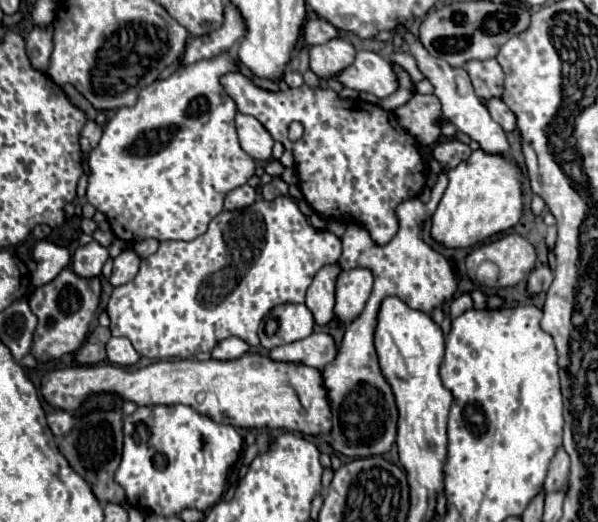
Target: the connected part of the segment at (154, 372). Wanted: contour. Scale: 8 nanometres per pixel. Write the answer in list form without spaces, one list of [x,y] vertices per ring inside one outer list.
[[[245,353],[233,361],[197,361],[173,359],[155,361],[147,367],[127,371],[109,363],[103,365],[77,365],[67,369],[49,371],[41,379],[43,399],[57,409],[75,411],[81,403],[95,393],[115,393],[125,401],[143,405],[189,405],[215,423],[237,425],[243,429],[289,429],[307,435],[331,431],[331,411],[327,391],[323,389],[321,371],[315,367],[277,363],[259,353]]]

